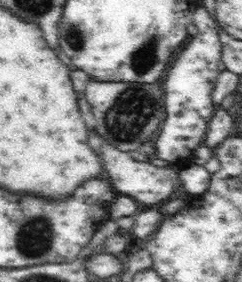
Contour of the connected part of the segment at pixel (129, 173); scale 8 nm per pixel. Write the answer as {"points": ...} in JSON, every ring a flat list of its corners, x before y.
{"points":[[90,129,88,134,88,143,92,147,93,153,100,159,105,175,108,177,111,185,116,192,122,192,122,195,130,196,142,204,158,204,160,200,168,198,176,188,178,188,178,170,175,166,168,169,156,168,149,161,141,162,130,157,130,154,118,147,111,145,97,129]]}

